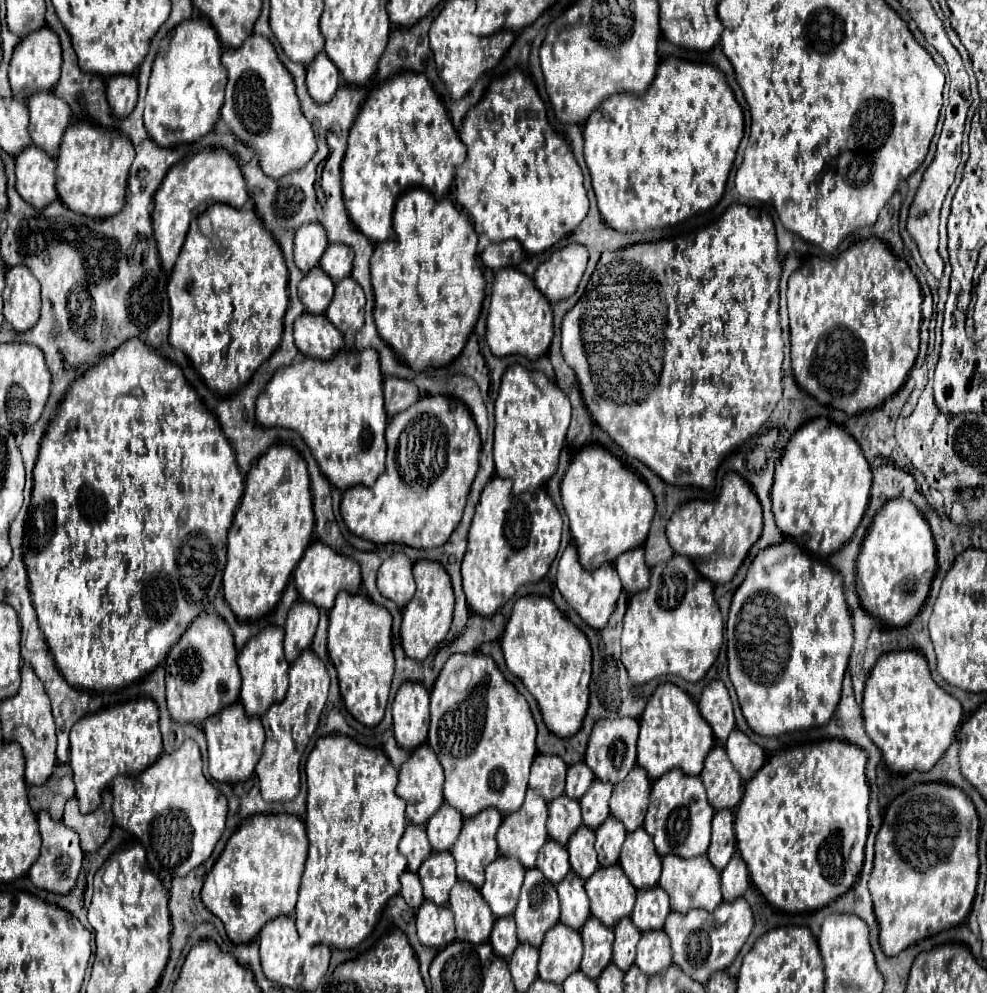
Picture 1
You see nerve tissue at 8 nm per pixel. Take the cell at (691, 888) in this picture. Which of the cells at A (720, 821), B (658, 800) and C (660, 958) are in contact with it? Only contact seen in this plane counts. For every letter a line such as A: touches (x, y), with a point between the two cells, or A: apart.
A: touches (712, 863)
B: touches (683, 856)
C: apart

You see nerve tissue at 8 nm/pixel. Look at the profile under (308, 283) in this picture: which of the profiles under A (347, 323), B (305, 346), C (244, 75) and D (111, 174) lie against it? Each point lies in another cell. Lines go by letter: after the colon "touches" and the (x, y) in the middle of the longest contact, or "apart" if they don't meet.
A: touches (331, 298)
B: touches (314, 313)
C: apart
D: apart

